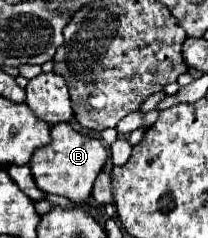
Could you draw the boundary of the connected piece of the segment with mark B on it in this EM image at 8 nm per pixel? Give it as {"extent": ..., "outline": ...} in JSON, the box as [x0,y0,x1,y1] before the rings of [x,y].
{"extent":[29,123,107,203],"outline":[[[57,123],[51,127],[51,143],[33,153],[29,167],[41,191],[63,195],[75,203],[83,203],[91,197],[93,183],[101,173],[105,161],[107,161],[107,151],[99,139],[75,131],[69,123]]]}

